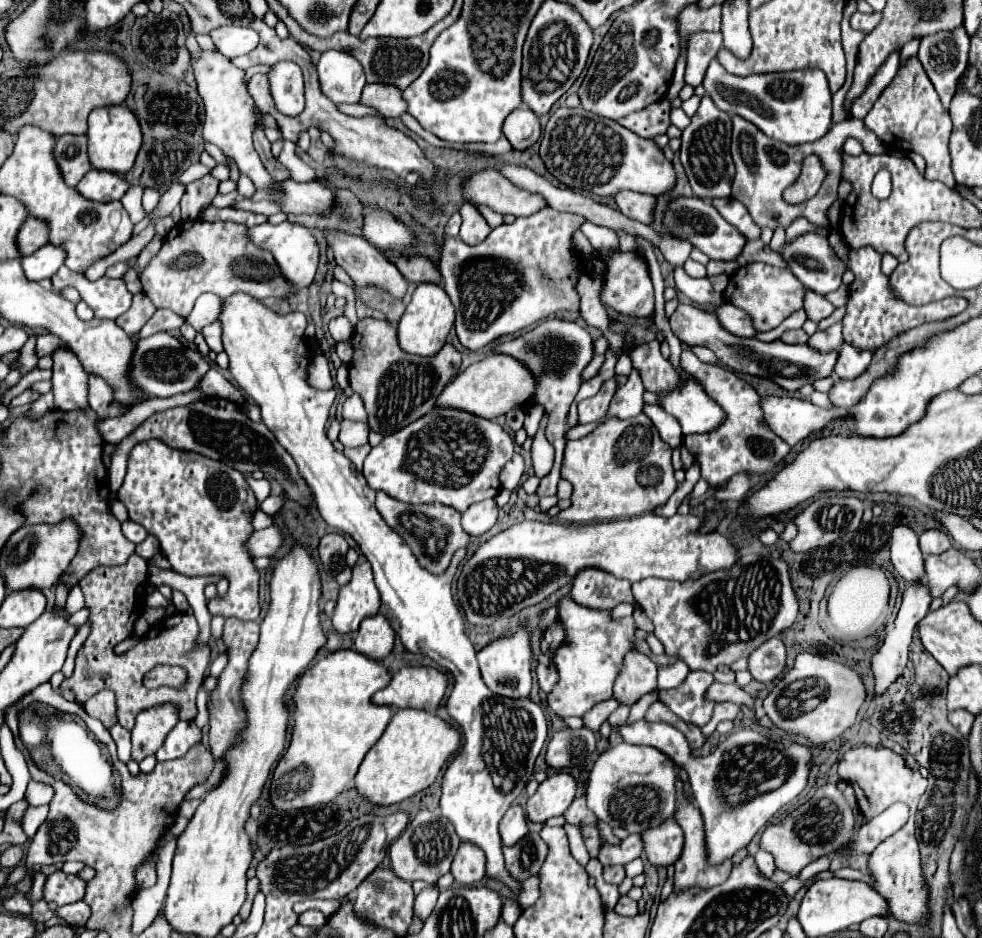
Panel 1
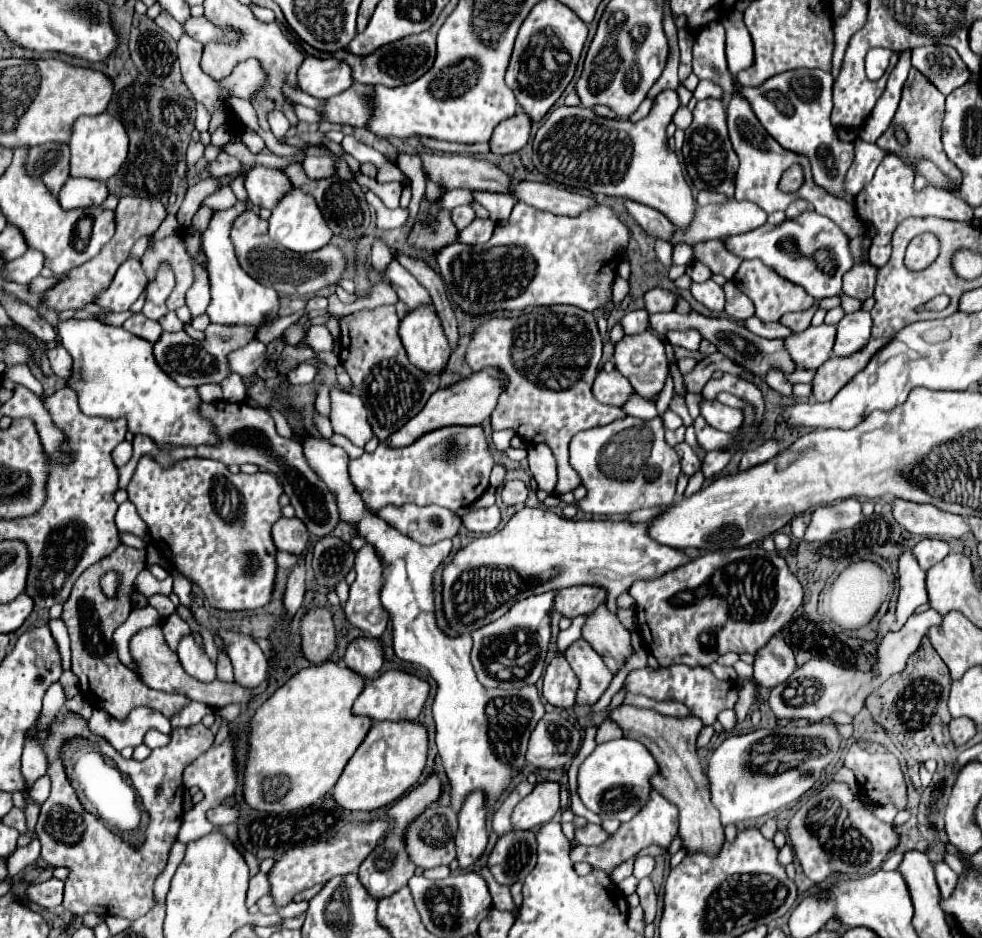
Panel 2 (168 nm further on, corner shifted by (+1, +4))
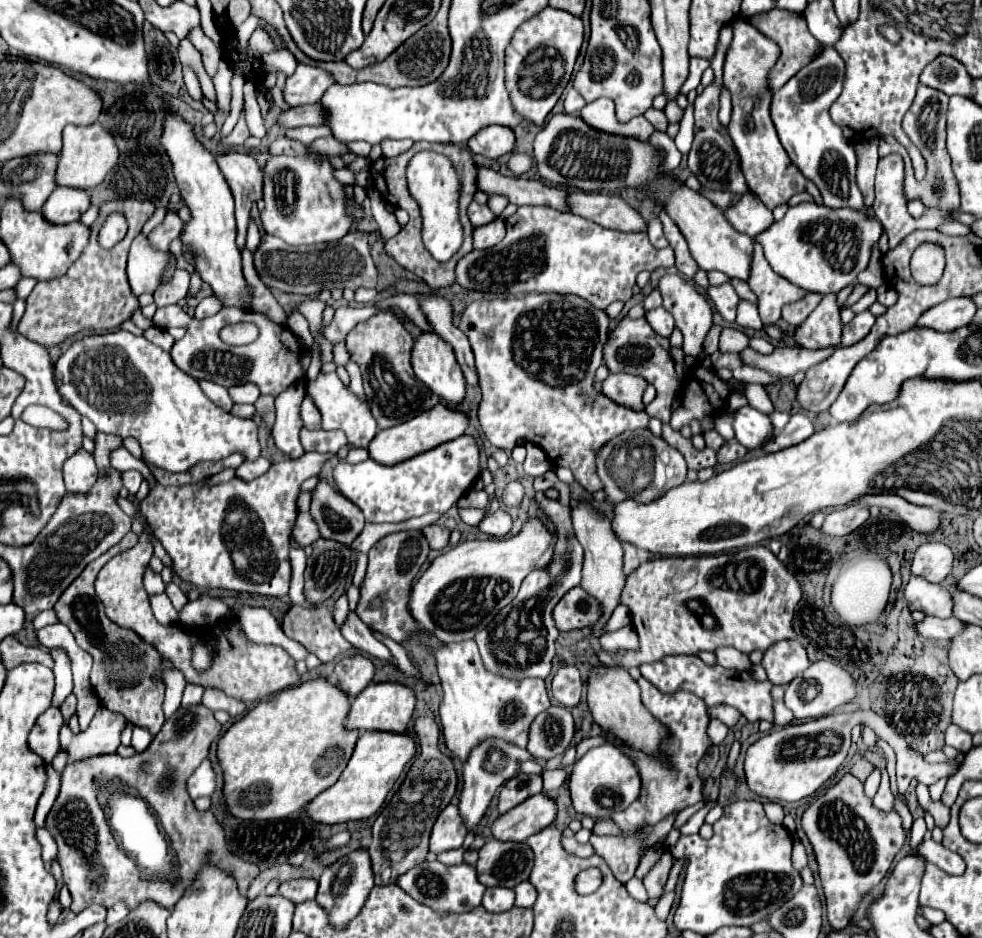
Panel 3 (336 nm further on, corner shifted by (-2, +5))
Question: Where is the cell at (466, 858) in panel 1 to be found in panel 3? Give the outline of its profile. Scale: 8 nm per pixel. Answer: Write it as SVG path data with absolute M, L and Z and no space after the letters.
M488 740L486 744L474 748L474 752L470 754L470 760L464 764L464 786L462 786L460 802L458 802L458 810L468 832L474 832L474 828L480 824L482 816L486 814L496 790L504 786L512 776L516 776L520 772L520 764L526 760L534 760L536 764L546 768L546 762L540 758L534 758L528 750L514 748L512 744L506 744L500 740Z

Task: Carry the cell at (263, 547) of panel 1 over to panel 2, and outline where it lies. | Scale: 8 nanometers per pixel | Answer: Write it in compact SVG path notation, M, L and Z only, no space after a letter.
M283 517L273 525L273 541L279 551L289 551L299 555L307 547L309 531L303 525L303 521L299 521L297 517L293 519Z

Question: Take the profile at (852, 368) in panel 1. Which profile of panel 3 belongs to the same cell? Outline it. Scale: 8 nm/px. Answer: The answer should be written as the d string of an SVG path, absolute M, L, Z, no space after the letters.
M868 310L856 314L854 320L842 328L842 342L840 342L840 346L852 346L852 344L860 342L870 332L870 328L874 326L874 320L876 320L874 314L868 312Z

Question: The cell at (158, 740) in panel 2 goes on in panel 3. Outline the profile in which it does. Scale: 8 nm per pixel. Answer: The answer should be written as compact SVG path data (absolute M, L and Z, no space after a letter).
M134 728L132 746L134 746L138 752L146 750L146 748L150 746L150 742L152 742L152 734L150 734L150 730L146 730L146 728Z

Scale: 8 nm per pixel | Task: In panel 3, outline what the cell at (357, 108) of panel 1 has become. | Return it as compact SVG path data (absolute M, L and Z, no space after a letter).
M280 48L278 52L274 52L274 54L268 54L266 56L266 62L270 64L270 66L274 66L278 72L282 72L286 78L288 78L288 72L294 72L296 70L296 66L298 66L298 60L290 54L290 50L286 50L286 48Z

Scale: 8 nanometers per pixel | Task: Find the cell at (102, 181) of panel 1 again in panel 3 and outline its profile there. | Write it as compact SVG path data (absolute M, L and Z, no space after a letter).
M56 188L46 204L42 206L42 214L50 216L54 224L66 224L78 220L90 206L90 194L80 188Z

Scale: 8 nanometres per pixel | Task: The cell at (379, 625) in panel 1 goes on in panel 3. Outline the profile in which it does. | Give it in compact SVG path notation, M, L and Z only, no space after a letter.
M352 654L336 664L338 686L350 696L356 698L374 678L374 664L366 654Z

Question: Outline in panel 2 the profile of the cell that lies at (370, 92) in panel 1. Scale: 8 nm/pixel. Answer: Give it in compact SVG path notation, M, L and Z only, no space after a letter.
M353 83L347 91L325 99L325 103L321 107L321 115L329 123L363 127L371 119L369 95L371 95L369 85Z

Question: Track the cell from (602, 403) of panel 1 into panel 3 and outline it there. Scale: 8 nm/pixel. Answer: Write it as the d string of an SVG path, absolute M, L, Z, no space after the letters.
M610 374L604 382L602 382L602 392L614 400L616 404L622 404L634 412L642 412L644 404L642 404L642 392L646 388L646 380L642 380L642 376L634 376L634 374Z

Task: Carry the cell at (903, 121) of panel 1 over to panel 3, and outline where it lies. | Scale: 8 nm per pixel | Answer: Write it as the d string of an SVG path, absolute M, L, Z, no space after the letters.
M918 84L918 92L916 98L910 106L910 110L904 116L904 132L910 136L910 140L920 148L922 156L926 158L928 164L928 172L926 178L922 182L918 182L914 178L912 166L910 166L910 158L908 152L904 150L904 146L900 146L894 138L880 138L880 156L888 156L888 154L900 154L904 158L904 166L906 166L906 178L904 178L904 190L906 190L906 198L914 200L920 198L924 202L924 206L936 206L936 208L960 208L960 194L958 194L958 182L956 176L952 172L950 166L950 156L946 152L946 108L948 108L948 96L944 92L938 92L930 86Z

